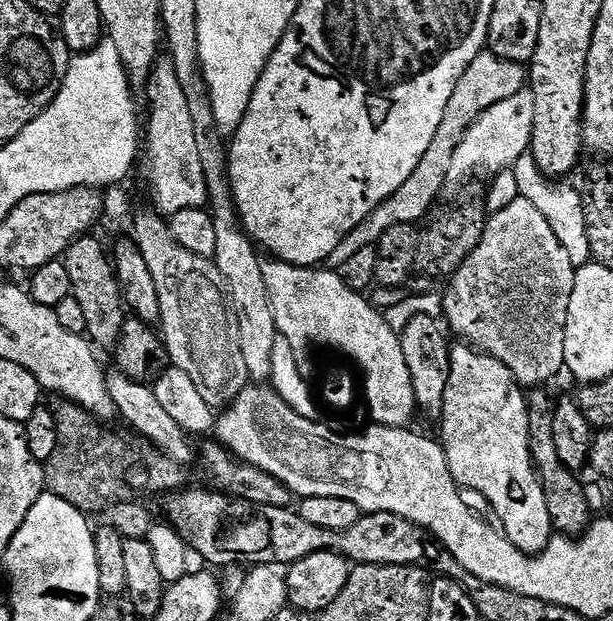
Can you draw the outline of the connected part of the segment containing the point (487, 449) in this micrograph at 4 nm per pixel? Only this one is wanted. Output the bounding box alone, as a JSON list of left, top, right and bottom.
[439,343,555,553]

